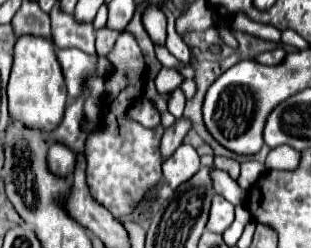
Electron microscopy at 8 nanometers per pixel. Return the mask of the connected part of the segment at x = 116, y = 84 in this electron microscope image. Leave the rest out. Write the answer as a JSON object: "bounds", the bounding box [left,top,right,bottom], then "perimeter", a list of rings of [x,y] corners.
{"bounds":[85,33,163,219],"perimeter":[[[121,33],[113,51],[109,53],[109,61],[113,65],[113,73],[107,79],[107,95],[105,95],[105,103],[103,103],[103,125],[105,129],[101,133],[93,133],[87,139],[87,147],[85,147],[85,157],[87,157],[87,185],[91,189],[91,195],[95,197],[95,201],[99,201],[105,209],[109,209],[113,213],[115,219],[129,215],[137,203],[143,199],[143,195],[157,187],[157,183],[161,181],[161,157],[159,157],[159,141],[163,135],[163,127],[157,129],[145,129],[135,121],[129,121],[125,111],[129,107],[129,103],[141,95],[143,91],[143,71],[145,71],[145,63],[143,63],[143,53],[135,41],[135,37],[131,33]]]}

